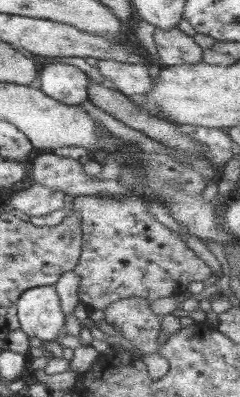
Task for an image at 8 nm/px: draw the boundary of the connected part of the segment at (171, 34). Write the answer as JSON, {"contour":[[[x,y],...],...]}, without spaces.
{"contour":[[[177,26],[170,30],[156,28],[153,35],[156,52],[166,66],[202,63],[202,50],[193,37]]]}

